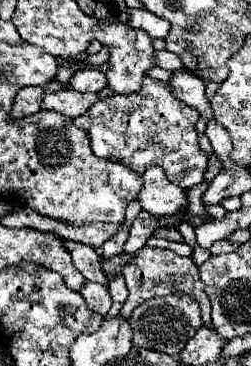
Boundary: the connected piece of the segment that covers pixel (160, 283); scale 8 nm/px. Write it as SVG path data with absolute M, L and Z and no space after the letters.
M144 247L134 255L134 261L128 263L122 271L126 287L128 287L128 299L120 311L120 317L128 319L132 315L132 311L146 299L152 297L160 297L160 295L170 295L170 287L174 287L174 293L188 293L192 297L196 297L196 301L202 307L202 321L206 327L212 327L212 319L210 319L210 299L204 291L204 283L198 275L198 267L194 265L192 257L180 257L170 249L160 249L160 247Z

